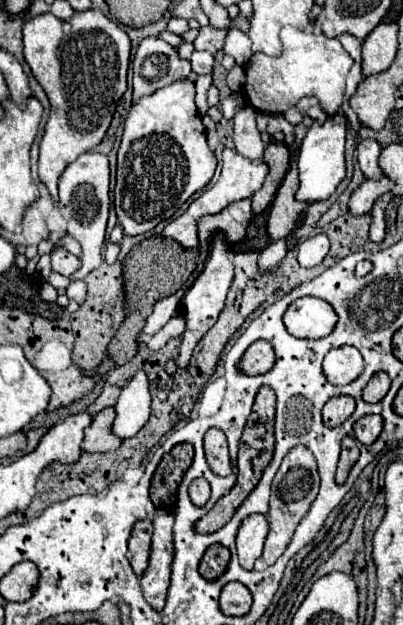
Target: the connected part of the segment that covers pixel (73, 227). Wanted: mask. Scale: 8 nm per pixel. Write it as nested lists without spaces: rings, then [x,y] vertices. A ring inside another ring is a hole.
[[[84,152],[60,176],[58,206],[60,206],[62,216],[68,222],[68,234],[82,244],[82,258],[80,258],[82,268],[68,277],[52,272],[47,282],[56,289],[66,289],[70,282],[84,279],[90,270],[94,270],[102,264],[102,242],[104,242],[104,232],[106,232],[106,222],[108,222],[108,206],[110,206],[108,178],[110,178],[108,156],[104,156],[100,152]]]

